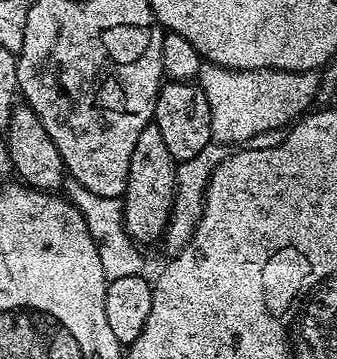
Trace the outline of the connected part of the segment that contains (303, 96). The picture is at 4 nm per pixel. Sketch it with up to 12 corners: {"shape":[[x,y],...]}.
{"shape":[[231,70],[195,83],[214,141],[288,129],[317,99],[316,71]]}

